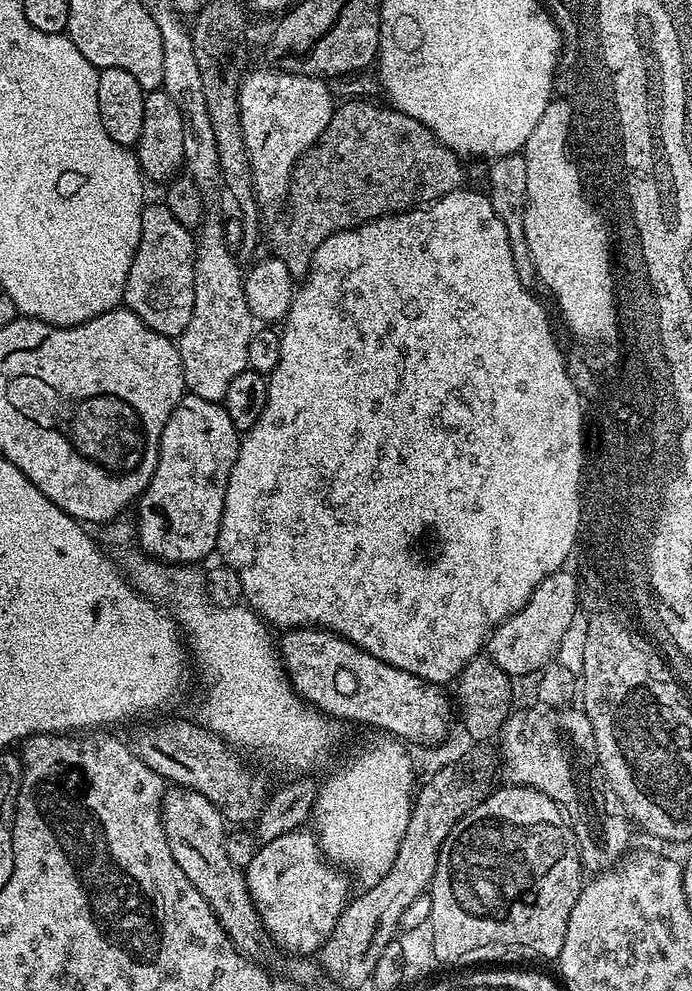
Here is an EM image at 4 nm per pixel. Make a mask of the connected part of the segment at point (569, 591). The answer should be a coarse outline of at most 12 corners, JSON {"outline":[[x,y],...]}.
{"outline":[[552,572],[493,630],[487,655],[513,678],[557,655],[577,577]]}

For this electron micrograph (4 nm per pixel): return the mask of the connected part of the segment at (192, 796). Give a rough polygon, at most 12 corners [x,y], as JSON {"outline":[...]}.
{"outline":[[172,786],[161,820],[174,862],[232,944],[264,962],[276,947],[228,826],[196,791]]}

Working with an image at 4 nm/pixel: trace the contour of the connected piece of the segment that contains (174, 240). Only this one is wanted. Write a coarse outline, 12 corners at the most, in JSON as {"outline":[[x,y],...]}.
{"outline":[[145,205],[122,302],[179,337],[192,318],[193,231]]}

